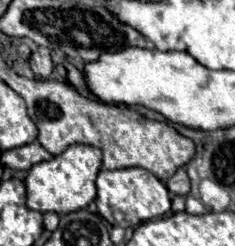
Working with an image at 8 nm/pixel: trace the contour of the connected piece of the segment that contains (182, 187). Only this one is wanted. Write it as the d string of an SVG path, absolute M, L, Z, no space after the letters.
M178 169L168 181L166 181L166 187L172 195L188 195L190 191L190 179L186 175L184 169Z

